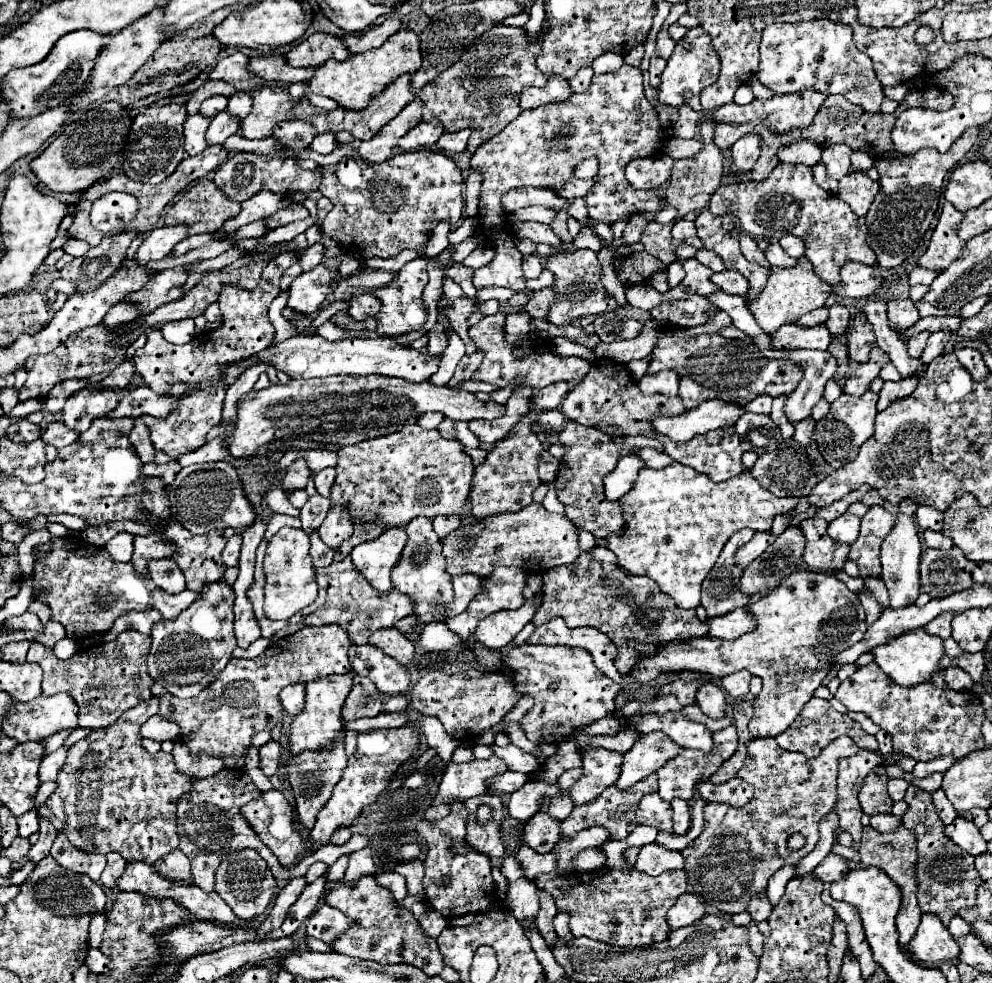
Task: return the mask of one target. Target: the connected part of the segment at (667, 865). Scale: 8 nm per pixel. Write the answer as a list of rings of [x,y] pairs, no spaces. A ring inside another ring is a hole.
[[[653,842],[653,844],[647,844],[641,848],[635,868],[645,874],[657,876],[657,874],[663,874],[671,868],[683,868],[683,858],[681,858],[681,852],[667,850],[667,848]]]

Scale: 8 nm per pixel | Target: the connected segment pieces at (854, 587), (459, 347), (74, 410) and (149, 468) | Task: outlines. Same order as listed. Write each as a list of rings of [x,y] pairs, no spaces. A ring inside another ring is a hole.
[[[835,572],[835,576],[837,576],[843,584],[847,584],[847,588],[849,588],[851,592],[863,590],[863,578],[851,578],[851,576],[847,576],[845,572]]]
[[[453,332],[453,334],[449,336],[449,346],[447,346],[445,352],[443,352],[443,358],[441,358],[441,364],[439,364],[439,372],[437,372],[429,382],[435,384],[435,386],[445,386],[445,384],[451,380],[451,376],[453,376],[453,372],[455,372],[455,366],[457,366],[457,362],[459,362],[463,356],[465,356],[465,344],[463,344],[463,340]]]
[[[85,388],[67,398],[63,408],[65,424],[75,432],[85,432],[95,418],[107,416],[117,404],[117,392],[109,388]]]
[[[155,450],[155,458],[143,466],[145,476],[157,476],[165,482],[165,486],[173,484],[179,470],[181,470],[181,466],[179,466],[177,458],[165,456],[163,452],[157,452],[157,450]]]

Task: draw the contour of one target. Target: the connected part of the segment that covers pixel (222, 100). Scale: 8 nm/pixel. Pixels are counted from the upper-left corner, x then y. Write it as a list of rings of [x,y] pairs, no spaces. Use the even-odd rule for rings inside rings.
[[[211,96],[211,98],[207,98],[201,104],[201,114],[213,118],[215,114],[219,114],[219,112],[223,112],[227,108],[227,100],[229,100],[227,96]]]

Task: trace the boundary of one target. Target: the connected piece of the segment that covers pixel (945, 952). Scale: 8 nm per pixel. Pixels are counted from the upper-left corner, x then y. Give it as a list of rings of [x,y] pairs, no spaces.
[[[923,914],[919,928],[909,942],[909,952],[919,962],[935,964],[943,960],[955,960],[959,956],[959,946],[937,916]]]

